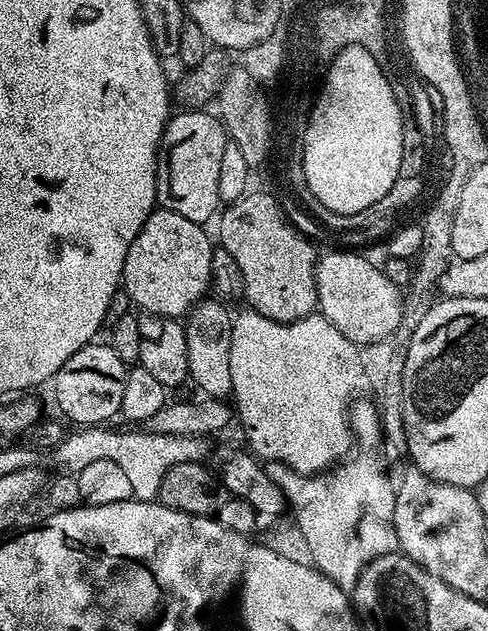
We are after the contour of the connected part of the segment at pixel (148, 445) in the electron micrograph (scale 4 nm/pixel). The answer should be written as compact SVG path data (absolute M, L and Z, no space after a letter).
M85 426L68 437L63 445L66 469L78 470L89 462L106 459L114 461L124 469L133 487L135 500L157 500L159 482L171 466L179 462L204 461L211 451L208 439L201 436L190 436L180 432L116 432L113 426Z

